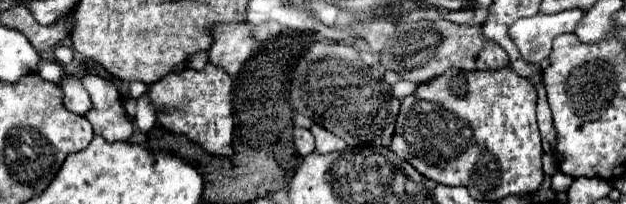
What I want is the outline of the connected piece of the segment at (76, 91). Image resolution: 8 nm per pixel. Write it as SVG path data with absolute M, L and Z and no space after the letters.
M67 75L61 83L59 83L61 91L63 91L63 103L69 111L77 113L77 115L85 115L89 111L89 93L85 91L85 87L81 85L81 79L77 75Z

